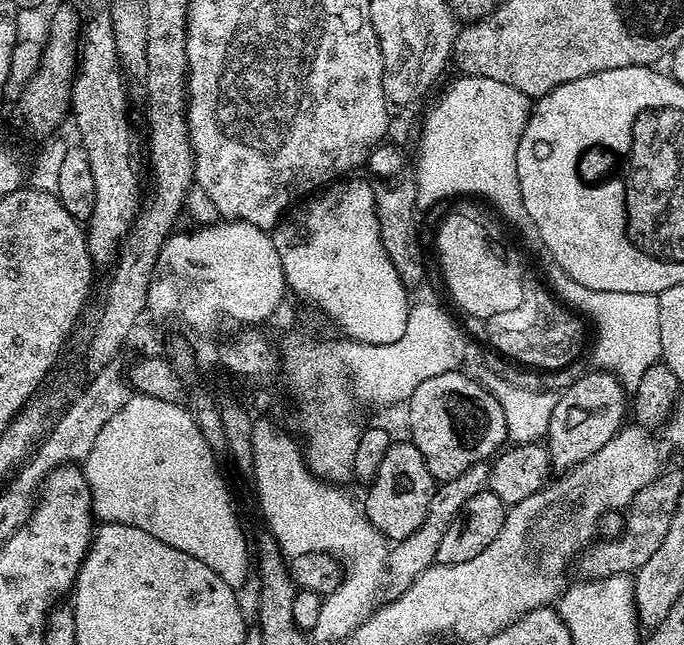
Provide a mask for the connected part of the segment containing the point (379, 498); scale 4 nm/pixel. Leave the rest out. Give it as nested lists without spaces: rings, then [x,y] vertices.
[[[394,442],[382,458],[378,474],[367,485],[368,497],[362,500],[362,511],[389,541],[405,540],[422,526],[422,522],[426,522],[430,498],[434,498],[437,483],[426,466],[426,458],[422,458],[411,442]]]

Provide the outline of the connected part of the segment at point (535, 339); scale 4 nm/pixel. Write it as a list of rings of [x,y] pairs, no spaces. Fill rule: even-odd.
[[[529,287],[524,300],[514,310],[502,310],[486,321],[488,340],[501,357],[532,370],[555,370],[579,361],[584,348],[586,324],[575,311],[569,310],[551,291]]]

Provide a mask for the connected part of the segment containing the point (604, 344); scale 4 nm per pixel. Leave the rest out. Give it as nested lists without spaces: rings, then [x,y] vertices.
[[[545,259],[551,291],[569,309],[575,310],[596,331],[596,345],[592,348],[592,360],[601,372],[616,376],[625,391],[636,390],[639,379],[650,370],[650,366],[661,363],[662,322],[660,321],[660,297],[657,293],[634,294],[618,290],[590,290],[582,282],[574,282],[566,270],[562,270],[552,259]]]

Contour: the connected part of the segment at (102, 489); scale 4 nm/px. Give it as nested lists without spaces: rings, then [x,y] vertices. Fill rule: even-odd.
[[[132,394],[122,406],[122,410],[118,410],[118,414],[114,414],[114,418],[110,418],[110,422],[106,422],[106,426],[102,426],[102,431],[98,433],[98,439],[94,441],[94,450],[90,450],[90,454],[82,462],[84,477],[92,491],[92,511],[97,521],[105,524],[125,524],[134,526],[138,530],[146,530],[150,534],[154,534],[154,538],[158,538],[158,542],[162,542],[166,546],[174,546],[174,550],[182,550],[186,554],[198,558],[198,562],[206,562],[206,566],[210,566],[210,570],[214,570],[214,574],[218,574],[218,578],[222,578],[222,582],[226,582],[226,586],[236,590],[242,583],[240,564],[250,560],[250,548],[249,545],[248,548],[244,545],[244,532],[240,529],[240,520],[236,517],[235,510],[232,509],[233,493],[230,488],[220,488],[221,480],[216,480],[217,472],[222,470],[221,465],[216,462],[218,460],[217,453],[212,451],[206,438],[202,438],[202,430],[198,430],[196,417],[185,405],[184,408],[182,405],[183,403],[180,402]]]

